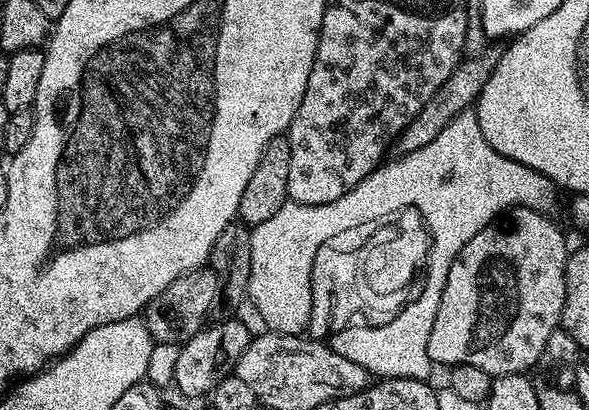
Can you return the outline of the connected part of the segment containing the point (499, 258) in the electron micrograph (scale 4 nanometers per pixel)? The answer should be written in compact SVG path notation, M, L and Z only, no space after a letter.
M511 209L497 219L484 226L474 238L469 241L456 255L452 267L448 271L448 279L444 283L444 291L440 295L440 307L436 311L436 319L432 323L432 331L428 335L428 355L435 366L446 365L471 365L480 367L480 371L491 375L503 373L526 373L530 368L537 366L542 360L544 343L548 343L548 335L552 335L554 329L559 328L564 311L564 299L566 298L566 237L550 222L551 218L545 213L537 213L531 209Z

